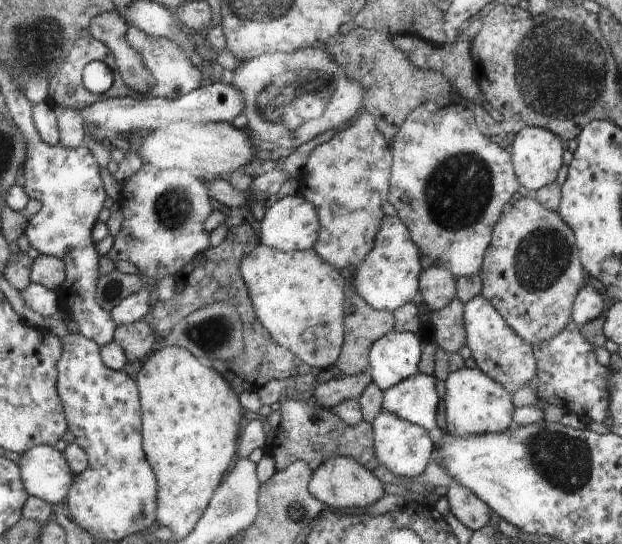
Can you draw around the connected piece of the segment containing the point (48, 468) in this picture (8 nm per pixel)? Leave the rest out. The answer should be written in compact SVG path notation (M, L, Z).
M39 445L22 455L19 464L30 495L62 507L77 478L66 453Z

